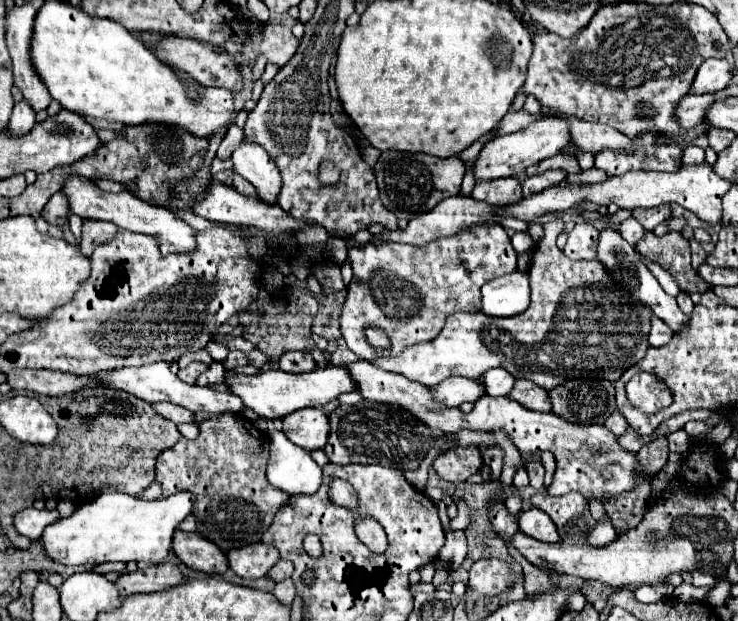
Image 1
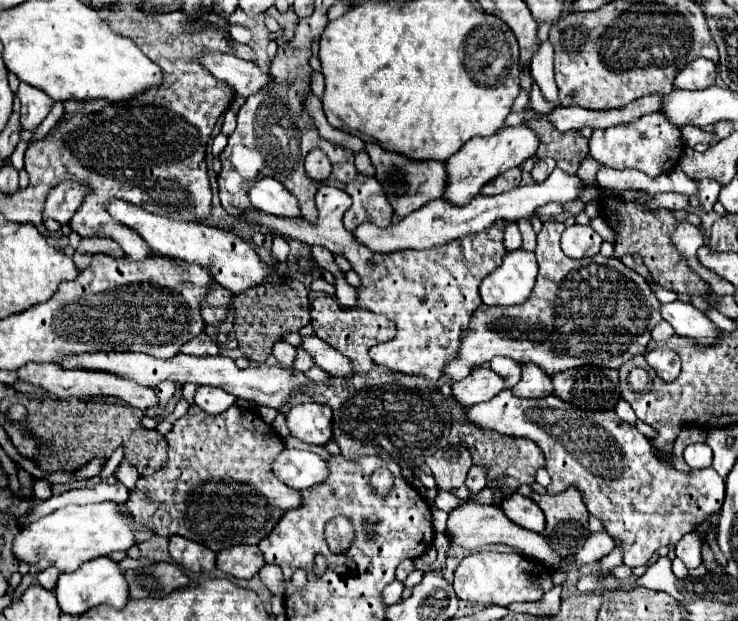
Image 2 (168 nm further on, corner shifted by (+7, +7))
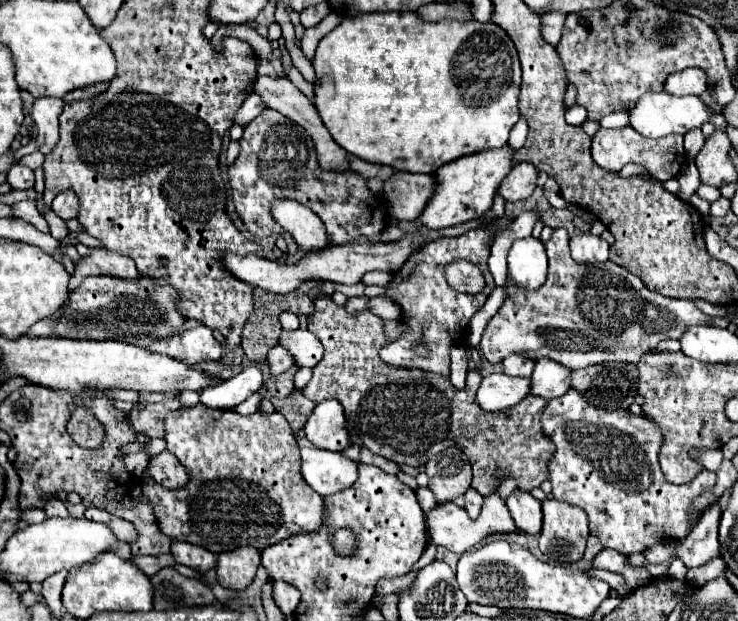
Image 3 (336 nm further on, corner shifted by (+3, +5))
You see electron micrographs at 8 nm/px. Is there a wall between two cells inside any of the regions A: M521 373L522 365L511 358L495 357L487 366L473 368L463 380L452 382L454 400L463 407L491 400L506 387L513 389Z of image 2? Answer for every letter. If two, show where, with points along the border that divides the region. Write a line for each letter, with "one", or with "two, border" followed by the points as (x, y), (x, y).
A: two, border (487, 366), (503, 380), (506, 386)

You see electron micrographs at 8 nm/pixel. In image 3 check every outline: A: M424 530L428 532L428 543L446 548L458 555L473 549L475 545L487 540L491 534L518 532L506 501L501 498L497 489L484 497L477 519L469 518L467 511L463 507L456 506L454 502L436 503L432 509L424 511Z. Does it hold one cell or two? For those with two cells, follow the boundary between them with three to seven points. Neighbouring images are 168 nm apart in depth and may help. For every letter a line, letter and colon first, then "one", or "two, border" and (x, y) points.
A: one

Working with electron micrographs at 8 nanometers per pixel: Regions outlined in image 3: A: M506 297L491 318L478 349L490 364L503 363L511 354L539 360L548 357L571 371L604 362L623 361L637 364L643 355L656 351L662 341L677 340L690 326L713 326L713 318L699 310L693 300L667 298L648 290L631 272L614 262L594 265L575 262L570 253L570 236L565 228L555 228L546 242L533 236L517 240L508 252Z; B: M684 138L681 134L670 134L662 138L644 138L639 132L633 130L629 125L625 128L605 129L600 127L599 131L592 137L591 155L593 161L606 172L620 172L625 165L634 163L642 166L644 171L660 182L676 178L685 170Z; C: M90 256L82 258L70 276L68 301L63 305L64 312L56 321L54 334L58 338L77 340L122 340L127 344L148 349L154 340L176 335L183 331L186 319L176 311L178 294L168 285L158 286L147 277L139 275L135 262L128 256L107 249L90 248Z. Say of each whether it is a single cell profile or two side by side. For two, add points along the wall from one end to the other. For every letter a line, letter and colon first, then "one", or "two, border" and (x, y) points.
A: two, border (544, 242), (547, 272), (545, 280), (539, 287), (531, 290), (519, 288), (508, 273)
B: one
C: two, border (140, 275), (136, 281), (106, 275), (87, 275), (70, 295)

